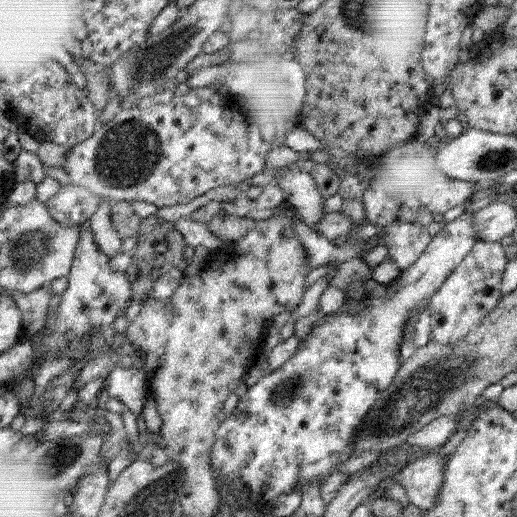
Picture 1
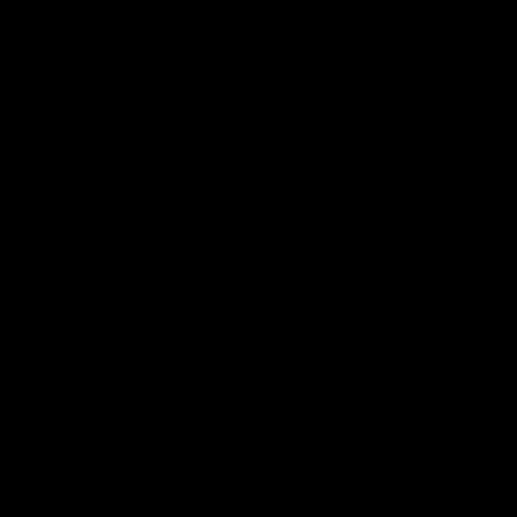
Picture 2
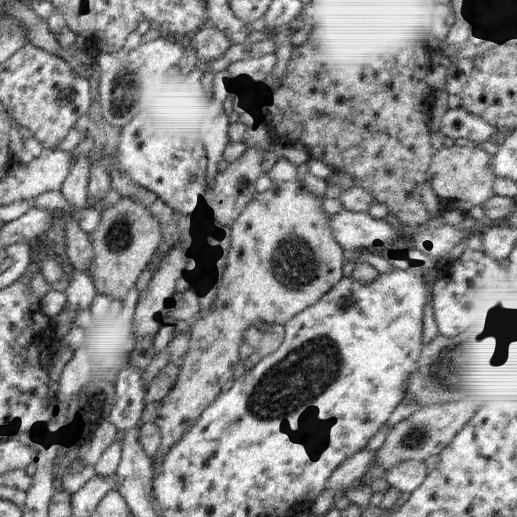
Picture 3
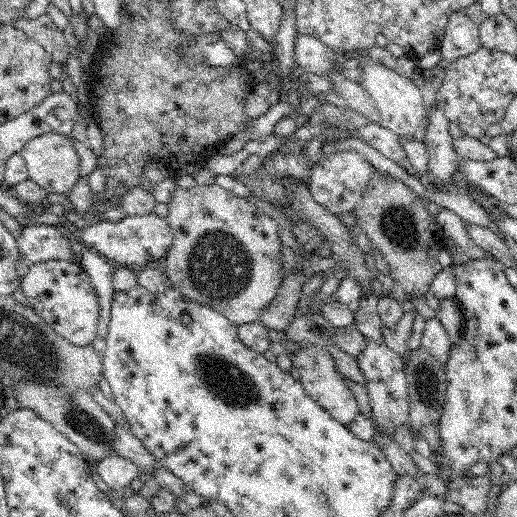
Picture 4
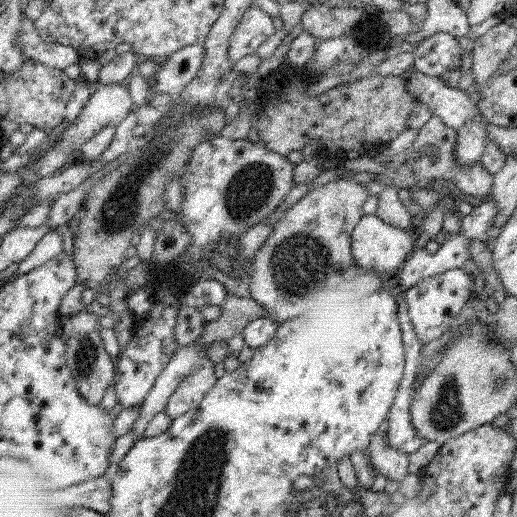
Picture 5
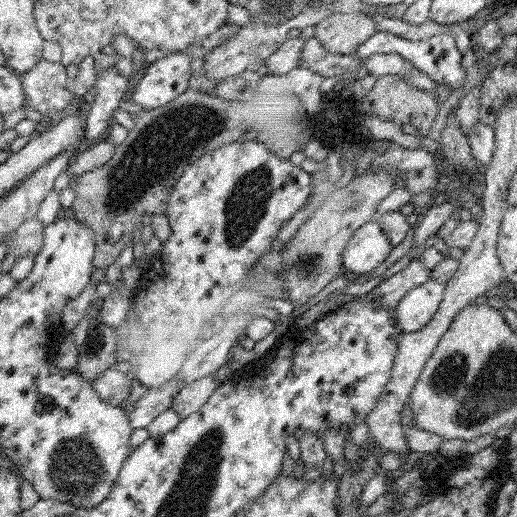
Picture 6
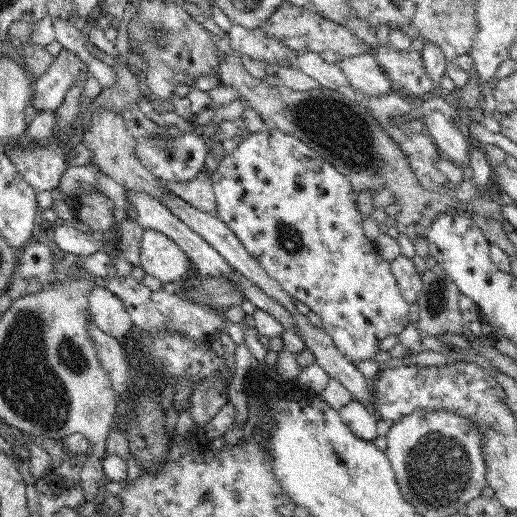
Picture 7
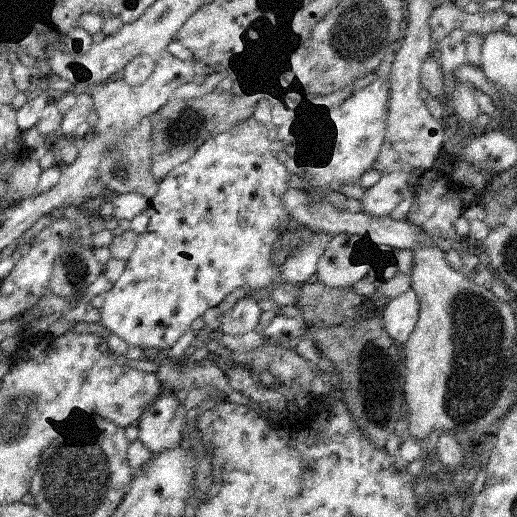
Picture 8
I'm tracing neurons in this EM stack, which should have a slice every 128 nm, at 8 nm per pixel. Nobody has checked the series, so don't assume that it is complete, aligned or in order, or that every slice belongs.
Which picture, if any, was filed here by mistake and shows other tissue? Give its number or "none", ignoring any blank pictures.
none

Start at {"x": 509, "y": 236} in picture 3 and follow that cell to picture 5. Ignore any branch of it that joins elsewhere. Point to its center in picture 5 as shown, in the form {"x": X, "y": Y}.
{"x": 453, "y": 253}

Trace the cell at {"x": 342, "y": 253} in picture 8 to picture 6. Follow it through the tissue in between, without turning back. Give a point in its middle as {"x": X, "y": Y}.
{"x": 368, "y": 249}

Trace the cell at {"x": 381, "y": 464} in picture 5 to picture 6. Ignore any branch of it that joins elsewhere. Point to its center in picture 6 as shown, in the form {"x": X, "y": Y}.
{"x": 479, "y": 270}

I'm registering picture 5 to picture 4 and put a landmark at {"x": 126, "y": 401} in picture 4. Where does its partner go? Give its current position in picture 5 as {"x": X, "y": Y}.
{"x": 390, "y": 401}

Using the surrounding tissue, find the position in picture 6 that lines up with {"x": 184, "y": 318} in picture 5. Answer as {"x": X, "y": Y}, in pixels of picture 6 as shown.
{"x": 197, "y": 323}

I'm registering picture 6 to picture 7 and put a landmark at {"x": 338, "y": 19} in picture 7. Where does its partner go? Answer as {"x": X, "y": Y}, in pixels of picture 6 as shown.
{"x": 177, "y": 24}

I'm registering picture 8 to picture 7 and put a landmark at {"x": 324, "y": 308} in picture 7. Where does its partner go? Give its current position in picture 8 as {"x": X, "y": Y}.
{"x": 192, "y": 308}

